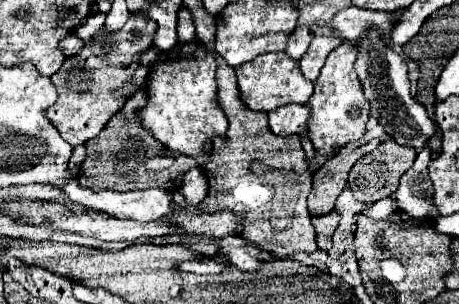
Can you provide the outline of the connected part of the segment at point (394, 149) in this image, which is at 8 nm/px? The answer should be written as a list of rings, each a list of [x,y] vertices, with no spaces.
[[[385,140],[383,144],[379,144],[371,154],[367,154],[365,158],[361,158],[349,172],[349,188],[355,194],[355,198],[359,202],[367,202],[373,204],[381,198],[391,196],[397,186],[399,186],[399,178],[413,166],[417,156],[417,150],[413,150],[411,146],[401,146],[395,140]]]

